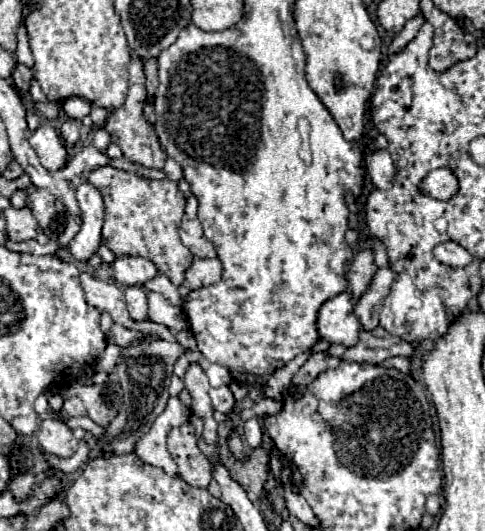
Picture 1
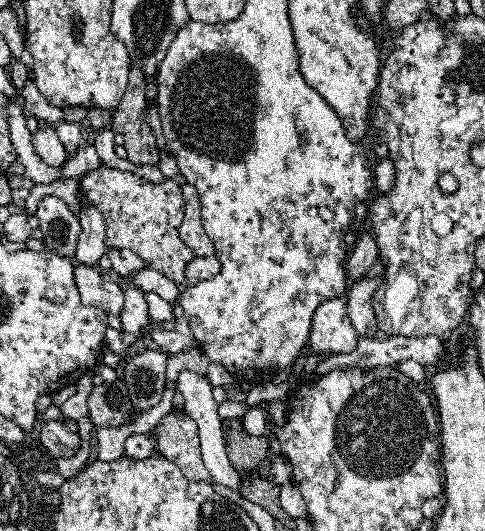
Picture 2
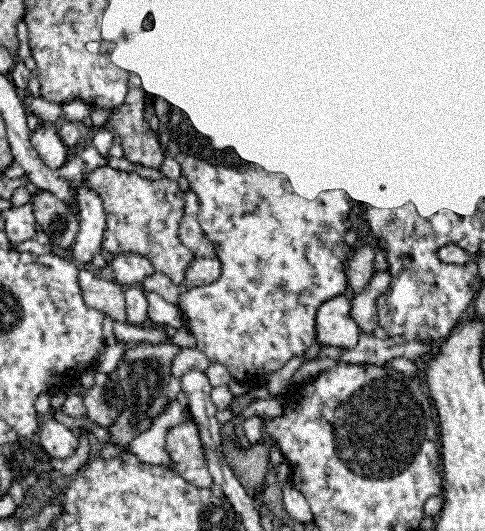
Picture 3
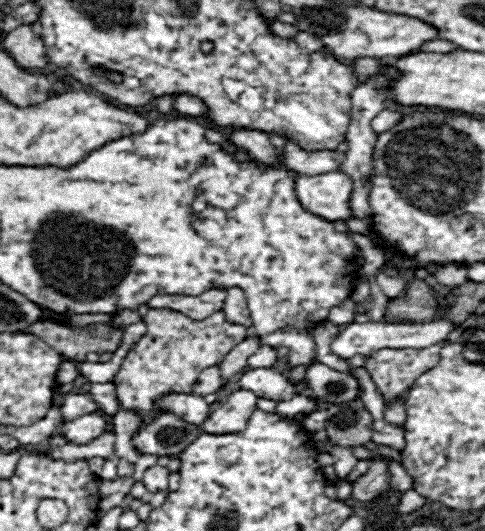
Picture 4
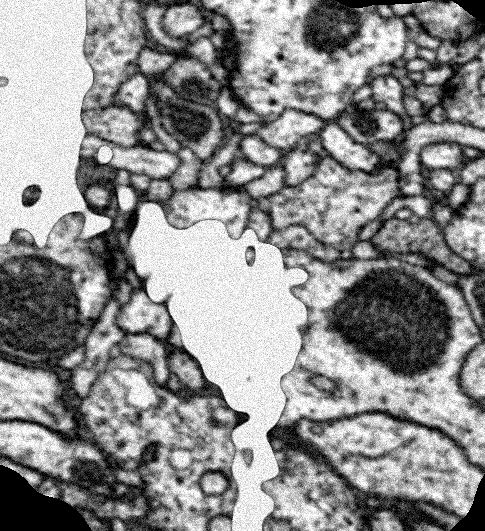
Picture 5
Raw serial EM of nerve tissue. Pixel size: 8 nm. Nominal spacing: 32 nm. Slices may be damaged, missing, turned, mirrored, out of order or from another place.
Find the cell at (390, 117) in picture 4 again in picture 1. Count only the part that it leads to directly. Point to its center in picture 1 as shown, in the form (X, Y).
(402, 364)

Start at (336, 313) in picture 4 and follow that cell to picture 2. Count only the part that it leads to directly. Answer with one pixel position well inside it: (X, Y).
(219, 376)

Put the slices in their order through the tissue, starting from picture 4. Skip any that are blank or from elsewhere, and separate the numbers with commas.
4, 2, 5, 3, 1

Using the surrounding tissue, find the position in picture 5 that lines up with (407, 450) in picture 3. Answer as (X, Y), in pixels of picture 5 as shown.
(1, 318)

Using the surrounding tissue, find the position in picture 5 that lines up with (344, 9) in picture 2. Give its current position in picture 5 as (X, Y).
(416, 480)

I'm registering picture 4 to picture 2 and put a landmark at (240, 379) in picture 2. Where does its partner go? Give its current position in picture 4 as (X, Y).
(353, 293)

